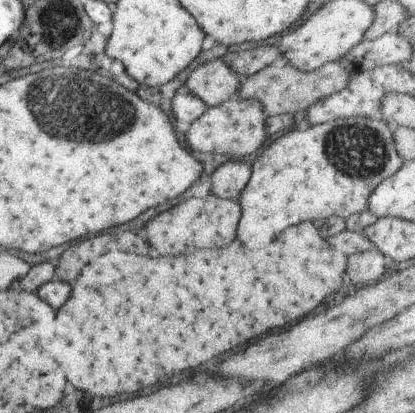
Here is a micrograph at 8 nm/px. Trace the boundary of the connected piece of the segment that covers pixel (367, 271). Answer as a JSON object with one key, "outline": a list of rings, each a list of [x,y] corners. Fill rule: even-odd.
{"outline":[[[374,247],[369,251],[355,253],[347,264],[349,278],[355,284],[373,284],[384,273],[384,257],[384,254]]]}

